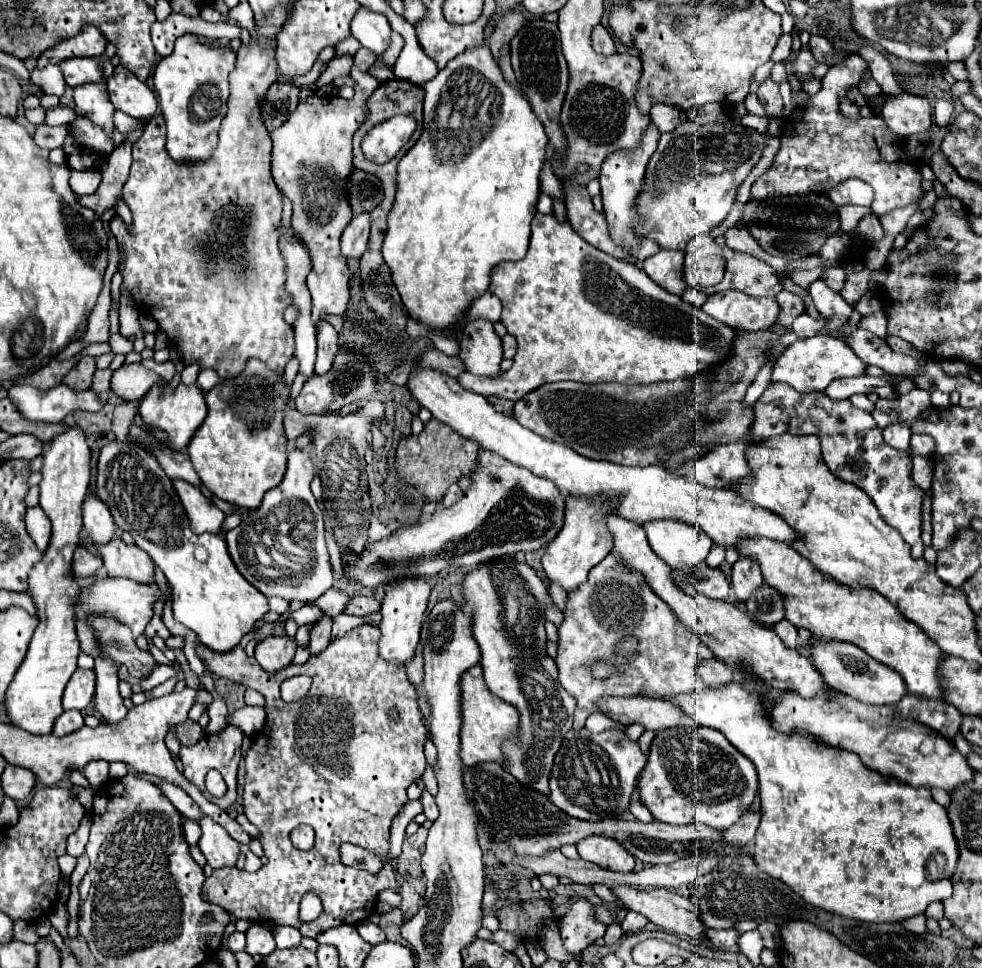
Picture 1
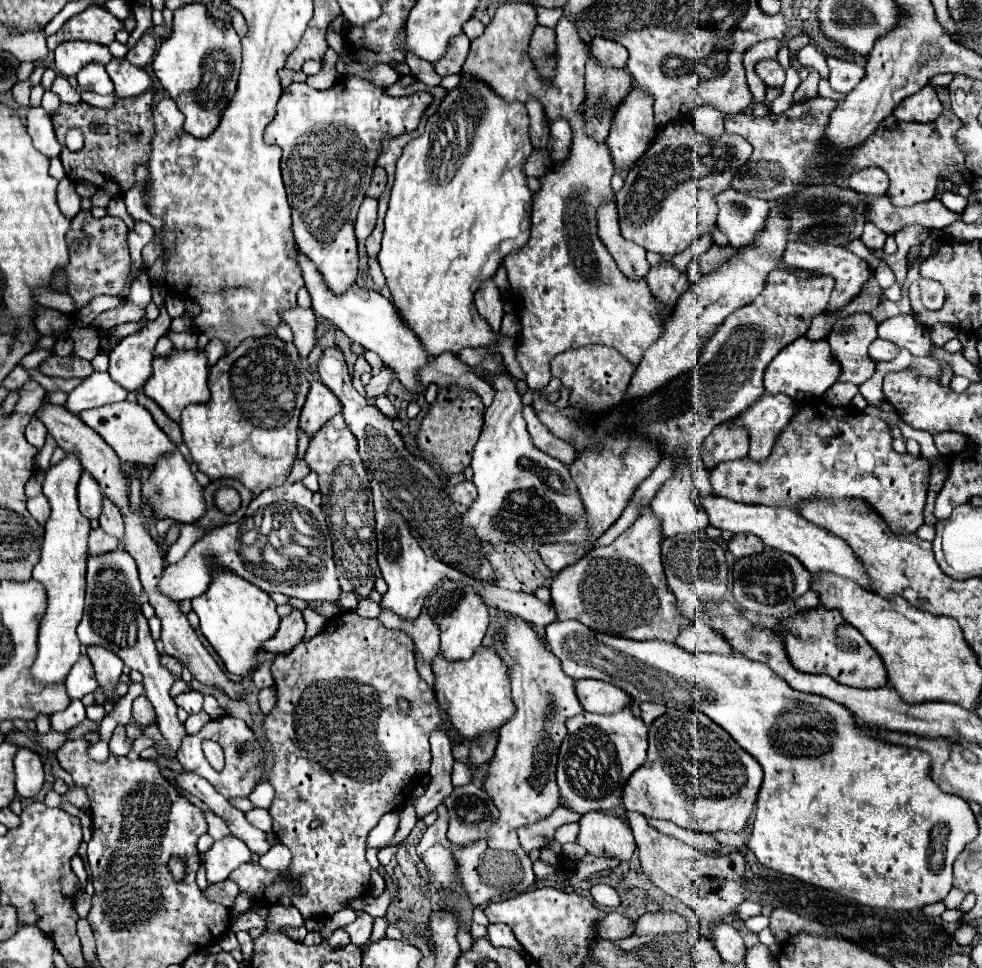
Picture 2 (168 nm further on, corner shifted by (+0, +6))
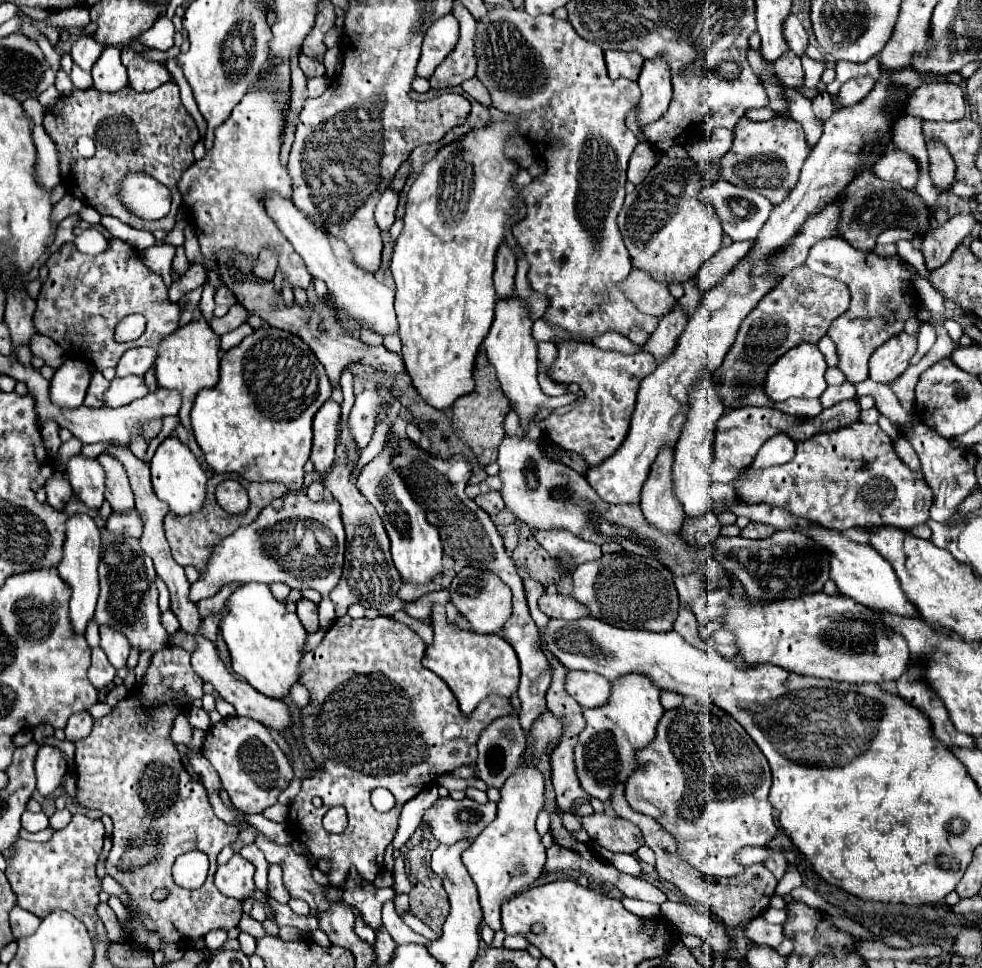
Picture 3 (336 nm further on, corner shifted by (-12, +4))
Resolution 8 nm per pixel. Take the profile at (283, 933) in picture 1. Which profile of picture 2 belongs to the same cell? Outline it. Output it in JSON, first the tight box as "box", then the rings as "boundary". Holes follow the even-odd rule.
{"box":[269,904,305,932],"boundary":[[[273,904],[269,908],[271,914],[271,924],[269,924],[269,932],[279,932],[281,926],[301,926],[305,920],[301,916],[301,912],[295,906],[283,906],[283,904]]]}

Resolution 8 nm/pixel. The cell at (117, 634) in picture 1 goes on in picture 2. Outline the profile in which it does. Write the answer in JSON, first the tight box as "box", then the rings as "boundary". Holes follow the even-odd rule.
{"box":[77,550,185,754],"boundary":[[[113,550],[101,556],[89,556],[87,560],[87,596],[85,596],[85,612],[83,620],[77,628],[79,640],[85,646],[103,646],[113,650],[129,668],[135,668],[143,674],[145,696],[151,700],[157,712],[157,726],[165,740],[169,742],[169,750],[177,754],[185,732],[183,722],[177,718],[177,706],[169,696],[171,684],[177,680],[171,672],[167,672],[159,662],[159,652],[151,638],[147,618],[141,612],[143,588],[137,576],[137,564],[125,550]]]}

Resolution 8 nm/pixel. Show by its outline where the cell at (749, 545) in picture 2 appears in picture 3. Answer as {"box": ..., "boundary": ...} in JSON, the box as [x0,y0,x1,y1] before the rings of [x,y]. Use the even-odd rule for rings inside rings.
{"box":[741,522,775,540],"boundary":[[[749,522],[743,530],[741,530],[741,538],[751,538],[751,540],[761,540],[761,538],[769,538],[773,536],[775,528],[769,524],[759,524],[759,522]]]}

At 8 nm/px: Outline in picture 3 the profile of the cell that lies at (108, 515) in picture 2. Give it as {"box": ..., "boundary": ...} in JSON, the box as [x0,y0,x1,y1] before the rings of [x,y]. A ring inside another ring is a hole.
{"box":[97,454,135,514],"boundary":[[[99,454],[97,460],[107,472],[105,498],[111,504],[111,510],[117,514],[129,514],[135,508],[135,502],[133,502],[133,492],[129,488],[129,480],[121,462],[115,462],[115,458],[109,458],[107,454]]]}

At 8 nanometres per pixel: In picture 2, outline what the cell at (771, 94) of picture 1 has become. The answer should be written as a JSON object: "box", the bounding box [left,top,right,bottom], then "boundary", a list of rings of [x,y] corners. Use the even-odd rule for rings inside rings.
{"box":[755,58,785,88],"boundary":[[[767,58],[767,60],[761,60],[757,66],[755,66],[757,74],[763,78],[763,82],[769,86],[769,88],[781,88],[783,82],[785,82],[785,70],[781,68],[781,64],[773,58]]]}

